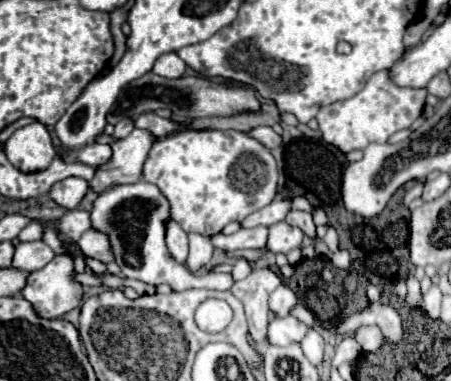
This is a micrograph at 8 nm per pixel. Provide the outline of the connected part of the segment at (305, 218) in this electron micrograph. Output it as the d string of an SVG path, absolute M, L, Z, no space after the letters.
M291 210L285 220L287 220L291 226L301 228L307 236L315 236L315 224L313 224L313 220L311 220L311 214L299 212L299 210Z

